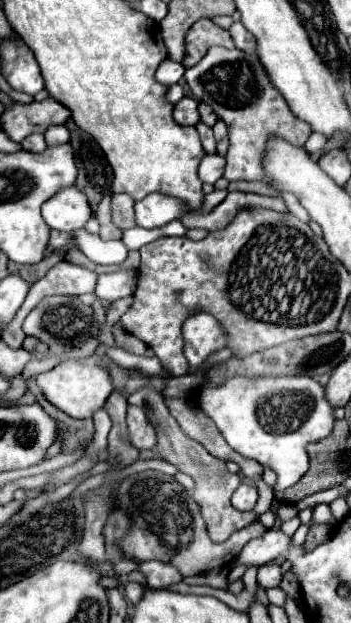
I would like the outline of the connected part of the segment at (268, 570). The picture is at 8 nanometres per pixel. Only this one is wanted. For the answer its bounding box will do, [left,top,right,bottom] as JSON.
[257,563,281,589]

